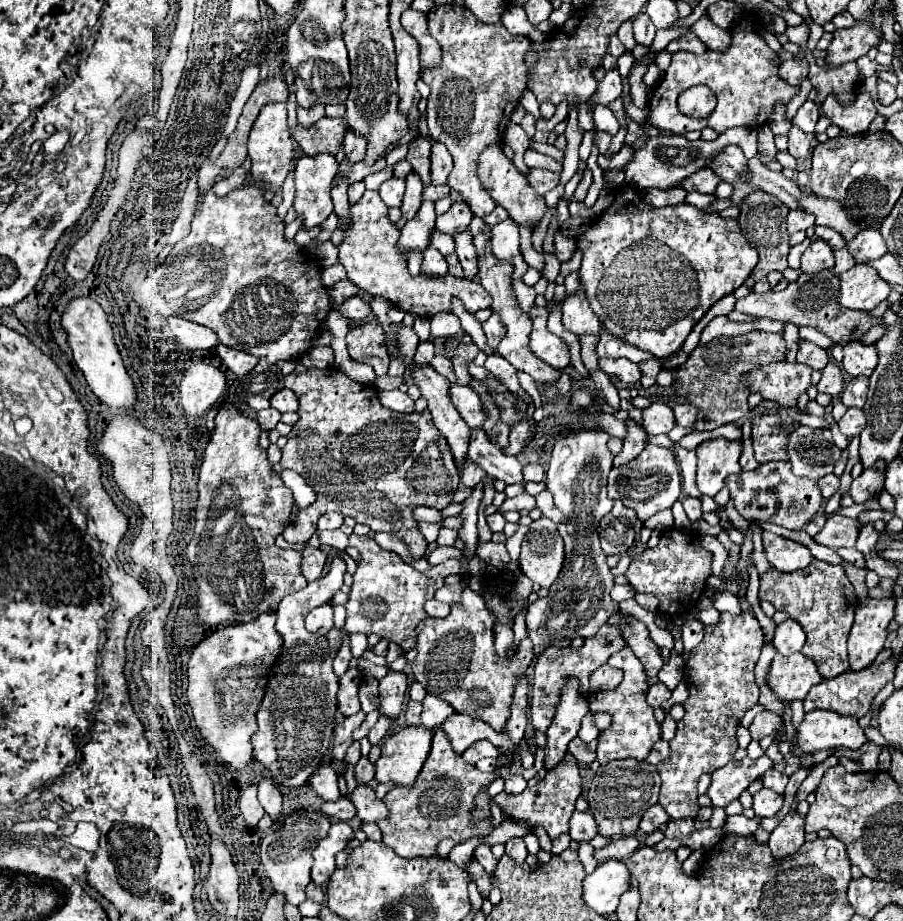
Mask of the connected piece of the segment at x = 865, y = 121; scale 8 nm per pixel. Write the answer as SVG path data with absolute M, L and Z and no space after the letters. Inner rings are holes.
M858 88L858 96L850 108L842 108L838 104L838 100L834 100L834 96L830 96L830 100L826 100L826 104L822 104L822 110L826 112L826 116L832 124L840 126L848 134L866 132L876 116L874 102L872 102L870 94L862 88Z

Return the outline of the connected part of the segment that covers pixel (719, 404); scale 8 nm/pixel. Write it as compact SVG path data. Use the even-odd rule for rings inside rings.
M750 332L734 338L720 336L698 346L682 368L678 368L680 382L674 384L674 388L700 410L696 430L714 430L744 418L748 414L748 386L742 384L740 376L756 370L758 366L786 360L786 352L784 336L770 332Z

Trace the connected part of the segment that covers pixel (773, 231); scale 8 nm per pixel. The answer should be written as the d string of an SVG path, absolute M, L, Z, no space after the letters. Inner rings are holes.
M752 192L746 196L744 204L740 206L740 216L738 216L738 222L740 222L740 228L742 228L742 234L746 236L746 240L757 249L759 254L759 261L752 272L752 278L758 282L762 280L764 276L768 276L770 272L779 271L784 272L788 267L787 256L790 251L788 232L786 232L786 214L788 214L788 208L780 202L780 200L774 200L772 196L766 196L764 192ZM758 240L768 240L768 245L763 246L758 243Z

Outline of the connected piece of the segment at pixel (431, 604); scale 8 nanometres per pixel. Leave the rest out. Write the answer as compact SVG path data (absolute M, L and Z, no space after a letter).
M432 598L426 602L426 612L430 618L446 618L450 614L450 606Z

